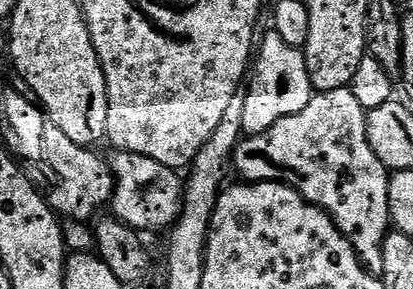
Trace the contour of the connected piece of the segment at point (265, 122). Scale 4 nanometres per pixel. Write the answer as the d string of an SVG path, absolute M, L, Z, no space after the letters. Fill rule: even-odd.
M274 31L268 32L268 37L262 41L263 38L258 42L253 68L249 73L249 84L245 89L243 131L247 135L269 131L277 119L305 111L313 96L304 50L289 47L289 43L285 43L285 39L281 39Z

